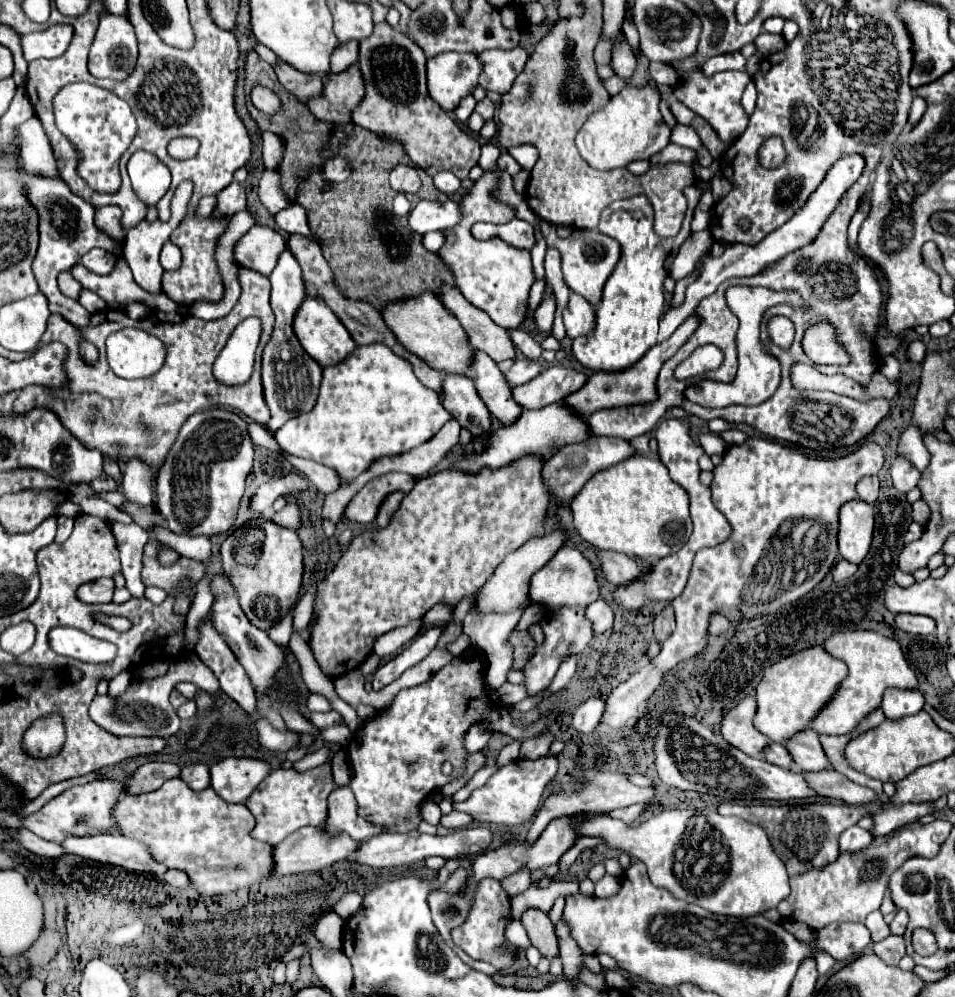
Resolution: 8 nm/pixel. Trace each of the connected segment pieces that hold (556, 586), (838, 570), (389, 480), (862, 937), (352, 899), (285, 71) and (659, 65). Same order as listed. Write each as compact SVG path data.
M573 546L559 548L557 554L539 572L531 576L529 598L533 604L541 604L545 612L555 612L557 608L563 608L563 606L587 608L591 602L599 598L599 586L597 586L591 562L587 562L583 554Z
M839 560L835 566L833 566L833 580L839 582L839 580L845 580L849 576L853 576L857 572L857 564L849 564L847 560Z
M389 472L389 474L377 476L377 478L369 480L367 486L363 486L357 492L357 496L345 506L343 514L353 522L363 522L363 524L373 522L377 516L377 508L387 494L391 494L393 490L409 492L409 488L413 488L413 484L415 484L415 480L409 474L401 474L401 472Z
M863 922L829 924L829 928L821 928L821 940L817 940L816 947L835 960L846 961L863 954L869 942L869 928Z
M356 892L346 893L345 896L343 896L343 900L335 906L335 912L337 912L343 920L347 920L359 911L362 899L363 898Z
M277 60L277 64L273 66L273 70L275 70L279 82L283 84L283 88L289 90L299 100L305 100L309 96L321 94L321 90L323 90L321 76L307 74L307 72L299 72L297 68L285 64L283 60Z
M651 62L649 64L649 74L657 84L665 84L665 86L673 86L677 82L677 74L669 64L663 62Z

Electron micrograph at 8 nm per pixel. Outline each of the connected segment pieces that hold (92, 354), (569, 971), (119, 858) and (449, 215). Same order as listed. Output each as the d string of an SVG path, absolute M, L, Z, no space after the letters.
M81 340L81 342L79 342L79 354L81 354L81 358L83 358L87 364L95 364L95 362L99 360L99 350L97 350L97 346L93 346L93 344L87 342L87 340Z
M563 920L557 922L557 934L561 936L559 954L561 954L561 960L563 960L563 974L565 974L567 980L569 978L577 978L583 960L581 960L581 954L579 954L577 944L569 936L569 928L567 928L567 924Z
M91 834L91 836L67 836L61 842L61 848L67 854L83 856L85 860L97 860L101 864L121 866L125 870L163 874L167 868L155 862L145 850L143 844L137 844L123 836L109 834Z
M419 200L409 214L409 226L417 234L427 234L433 230L453 228L461 218L459 206L453 200Z

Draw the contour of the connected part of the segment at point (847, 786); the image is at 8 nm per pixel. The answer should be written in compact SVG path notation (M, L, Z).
M825 768L821 772L799 772L799 774L805 778L809 788L813 788L819 796L843 800L843 802L855 804L855 806L877 800L873 790L851 782L847 776L839 774L833 768Z

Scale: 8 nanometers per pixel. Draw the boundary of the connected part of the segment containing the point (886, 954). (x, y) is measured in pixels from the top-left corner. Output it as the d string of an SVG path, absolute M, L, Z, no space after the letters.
M891 934L889 938L881 940L881 942L875 942L873 944L873 952L889 966L897 966L899 960L905 956L905 942L901 936L895 936Z

